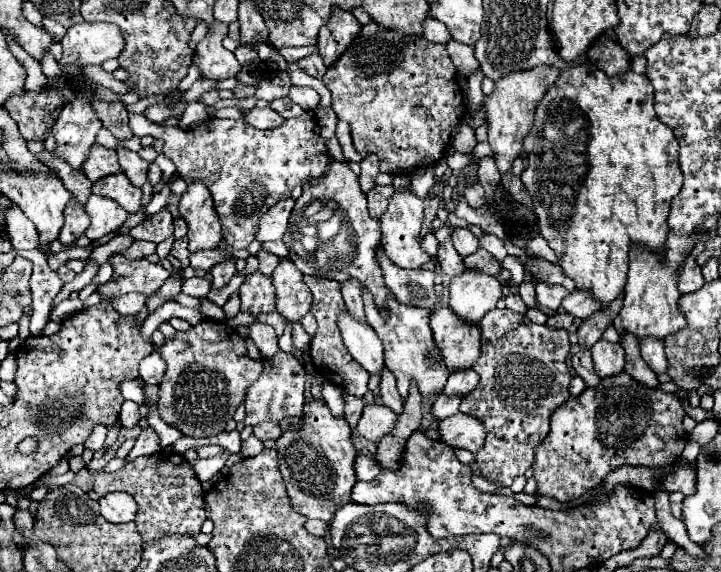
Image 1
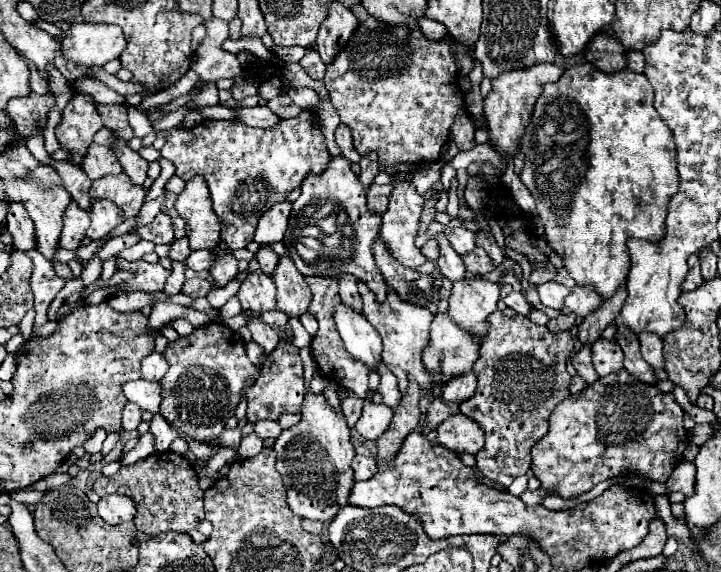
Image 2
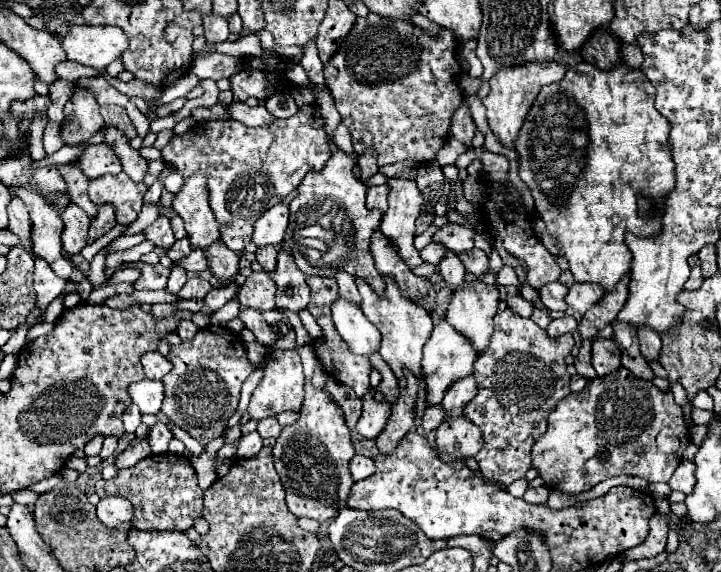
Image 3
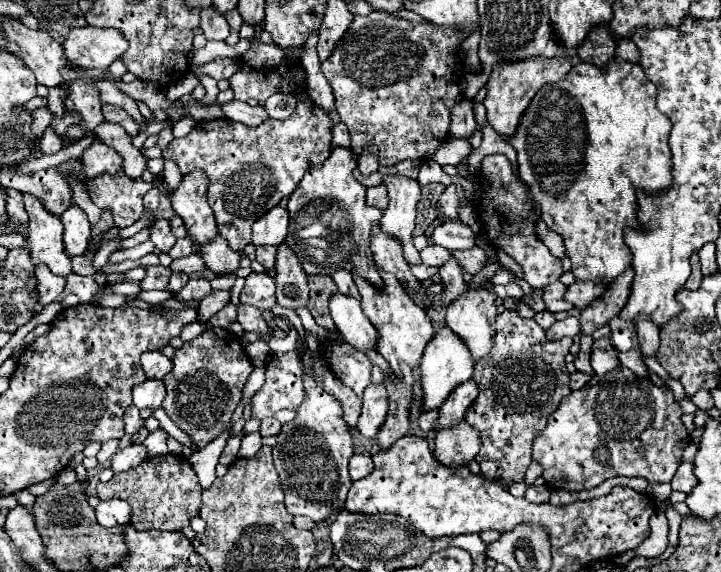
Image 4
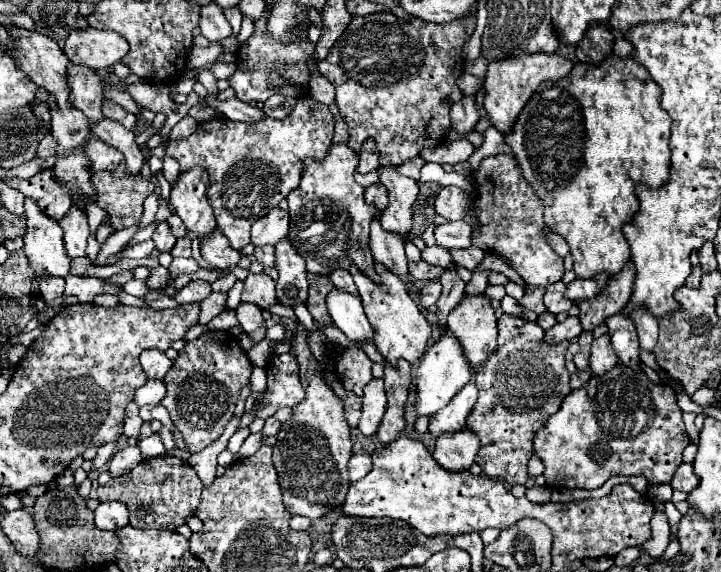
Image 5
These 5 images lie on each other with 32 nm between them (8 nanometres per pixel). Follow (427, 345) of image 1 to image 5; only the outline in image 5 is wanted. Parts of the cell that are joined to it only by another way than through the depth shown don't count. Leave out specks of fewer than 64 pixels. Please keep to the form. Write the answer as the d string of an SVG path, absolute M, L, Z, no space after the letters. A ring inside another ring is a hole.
M376 264L376 272L380 274L380 280L382 280L380 284L374 284L366 276L362 276L358 268L354 268L354 266L350 268L350 274L358 286L358 294L362 298L364 312L376 332L374 344L376 344L378 352L386 358L386 362L392 366L396 366L400 358L410 364L418 364L426 350L426 342L432 334L432 326L426 320L426 316L422 314L422 310L408 296L404 282L396 274L388 272L382 264Z

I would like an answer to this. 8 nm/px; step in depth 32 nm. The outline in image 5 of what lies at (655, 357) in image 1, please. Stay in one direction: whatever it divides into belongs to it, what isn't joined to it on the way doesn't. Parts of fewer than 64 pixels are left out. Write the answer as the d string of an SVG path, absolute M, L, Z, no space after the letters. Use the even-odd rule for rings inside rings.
M636 310L632 314L632 320L634 320L636 330L638 330L640 348L652 352L652 348L656 346L656 340L658 340L658 322L656 322L656 318L652 318L646 310Z

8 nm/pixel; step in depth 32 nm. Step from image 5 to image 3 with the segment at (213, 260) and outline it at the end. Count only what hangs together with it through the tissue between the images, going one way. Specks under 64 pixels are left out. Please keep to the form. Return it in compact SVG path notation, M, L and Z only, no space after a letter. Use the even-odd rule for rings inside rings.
M222 240L212 244L208 250L208 268L214 278L226 282L238 274L238 256Z

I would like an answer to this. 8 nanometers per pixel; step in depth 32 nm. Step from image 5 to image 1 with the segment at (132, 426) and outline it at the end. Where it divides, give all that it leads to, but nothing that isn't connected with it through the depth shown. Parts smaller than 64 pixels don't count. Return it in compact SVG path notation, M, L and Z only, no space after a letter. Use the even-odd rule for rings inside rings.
M126 400L126 402L122 404L122 410L120 410L120 424L122 424L124 428L132 428L132 426L138 424L138 420L140 420L138 404Z

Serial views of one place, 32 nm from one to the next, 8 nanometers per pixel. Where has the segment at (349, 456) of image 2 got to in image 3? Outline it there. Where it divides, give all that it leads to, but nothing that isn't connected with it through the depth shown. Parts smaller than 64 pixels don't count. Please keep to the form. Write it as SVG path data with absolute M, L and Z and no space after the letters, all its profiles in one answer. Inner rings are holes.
M306 382L304 390L306 396L298 422L286 426L276 438L274 462L286 490L288 510L298 518L306 516L326 522L336 516L338 508L346 506L348 492L354 484L350 474L354 446L340 406L336 406L326 392L314 390L310 382Z

